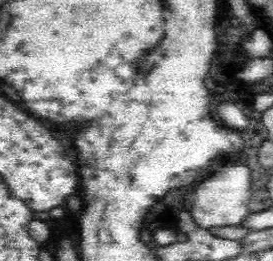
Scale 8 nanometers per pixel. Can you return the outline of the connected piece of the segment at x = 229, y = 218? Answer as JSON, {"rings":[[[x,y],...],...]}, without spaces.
{"rings":[[[246,160],[225,162],[219,172],[215,172],[209,180],[199,184],[195,198],[193,198],[193,208],[191,216],[199,227],[208,230],[212,227],[225,227],[240,224],[245,220],[245,216],[250,214],[249,203],[251,190],[251,173],[246,165]]]}

